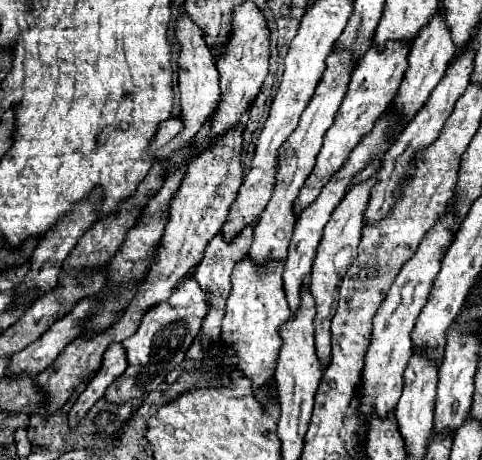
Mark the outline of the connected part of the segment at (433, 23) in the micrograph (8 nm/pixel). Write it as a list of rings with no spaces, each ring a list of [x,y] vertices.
[[[436,11],[430,17],[430,21],[420,29],[418,37],[414,39],[414,47],[412,47],[412,53],[408,59],[406,75],[404,75],[402,85],[398,89],[398,95],[394,97],[394,103],[392,103],[392,107],[396,107],[404,115],[404,121],[410,121],[414,117],[414,113],[426,103],[428,95],[432,93],[432,89],[438,85],[438,81],[446,73],[448,63],[454,57],[454,53],[456,53],[456,45],[452,41],[452,33],[450,33],[450,27],[446,23],[446,13]]]

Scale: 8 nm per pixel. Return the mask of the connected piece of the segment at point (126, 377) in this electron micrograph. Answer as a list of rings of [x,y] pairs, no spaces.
[[[186,275],[174,287],[170,299],[150,307],[142,317],[138,331],[122,343],[128,357],[128,369],[106,389],[106,399],[118,405],[158,389],[164,383],[166,375],[184,361],[186,349],[192,345],[194,337],[198,335],[202,327],[202,319],[206,317],[208,309],[210,309],[208,293],[198,285],[194,277]]]

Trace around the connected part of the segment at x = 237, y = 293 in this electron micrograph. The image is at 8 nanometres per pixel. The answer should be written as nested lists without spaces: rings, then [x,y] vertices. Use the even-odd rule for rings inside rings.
[[[248,255],[240,259],[232,271],[232,291],[228,295],[226,313],[222,319],[222,339],[236,349],[240,357],[238,367],[248,379],[254,381],[260,401],[266,401],[268,395],[276,399],[276,391],[266,391],[266,383],[274,377],[276,357],[282,345],[278,327],[292,315],[282,283],[284,265],[286,261],[278,259],[268,259],[264,263],[256,263]]]

